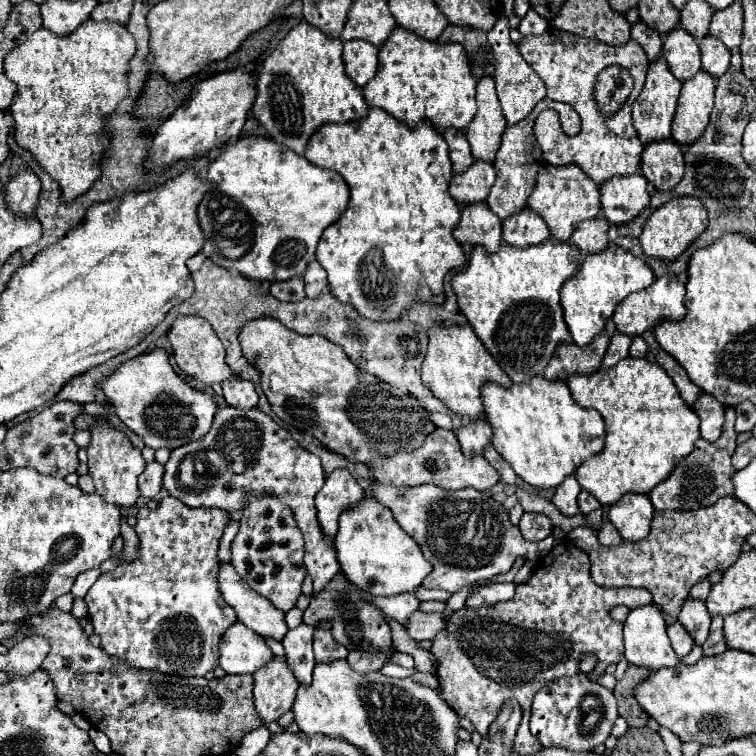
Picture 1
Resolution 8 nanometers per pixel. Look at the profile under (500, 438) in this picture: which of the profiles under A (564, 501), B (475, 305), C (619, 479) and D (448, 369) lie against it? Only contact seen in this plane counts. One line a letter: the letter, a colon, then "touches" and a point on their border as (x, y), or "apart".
A: touches (563, 480)
B: touches (528, 380)
C: touches (602, 419)
D: touches (491, 382)

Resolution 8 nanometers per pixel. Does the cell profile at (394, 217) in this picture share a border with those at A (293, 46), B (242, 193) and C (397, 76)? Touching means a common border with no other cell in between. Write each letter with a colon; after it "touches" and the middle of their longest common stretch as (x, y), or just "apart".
A: touches (333, 122)
B: touches (347, 201)
C: touches (405, 122)

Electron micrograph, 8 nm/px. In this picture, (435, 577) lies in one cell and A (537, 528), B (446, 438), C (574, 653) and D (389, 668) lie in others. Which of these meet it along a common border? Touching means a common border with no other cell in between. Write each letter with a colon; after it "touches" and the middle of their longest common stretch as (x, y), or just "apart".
A: touches (530, 540)
B: touches (430, 483)
C: touches (543, 557)
D: apart

